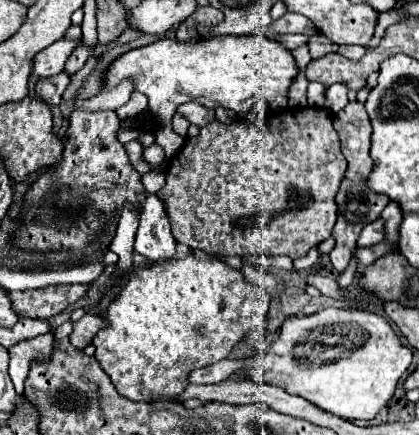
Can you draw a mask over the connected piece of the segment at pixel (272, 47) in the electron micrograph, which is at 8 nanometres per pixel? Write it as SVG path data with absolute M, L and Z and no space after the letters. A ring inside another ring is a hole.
M260 34L212 36L192 42L164 38L118 56L104 72L102 90L108 92L122 80L132 80L134 90L148 98L148 108L160 124L154 138L166 150L166 158L172 160L172 156L182 150L182 144L186 144L186 136L176 134L172 128L176 106L184 102L198 102L208 108L222 106L234 110L240 118L244 118L256 104L270 104L274 110L284 110L288 86L296 74L298 66L290 50Z

